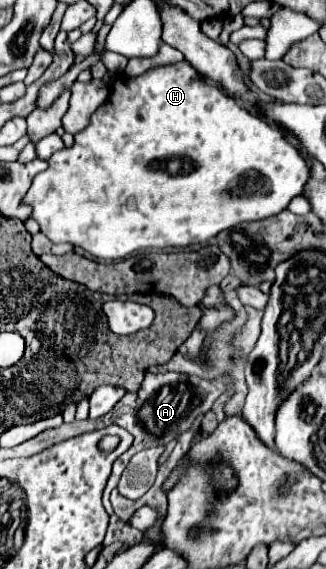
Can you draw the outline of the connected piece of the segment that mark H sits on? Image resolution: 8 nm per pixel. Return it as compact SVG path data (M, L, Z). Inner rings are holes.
M186 60L176 62L176 64L166 64L166 66L154 66L146 70L140 76L126 76L118 74L110 86L108 98L102 102L102 106L96 108L96 112L90 116L90 122L84 130L74 134L74 144L70 148L62 148L48 160L46 172L40 172L34 176L32 186L28 194L24 196L24 204L32 208L32 220L40 224L40 232L48 236L54 244L70 242L74 246L84 248L92 256L105 261L120 261L132 256L142 248L184 248L190 244L205 245L214 238L218 232L232 228L240 222L250 222L250 220L262 220L268 216L278 214L288 206L288 202L304 194L304 184L308 180L308 164L302 158L302 154L284 140L280 130L268 126L264 120L258 116L252 116L248 110L244 110L234 98L224 96L216 84L208 80L200 80L200 74L196 68L192 68ZM166 160L180 160L182 164L192 164L192 166L178 166L168 172L166 166L162 166Z

